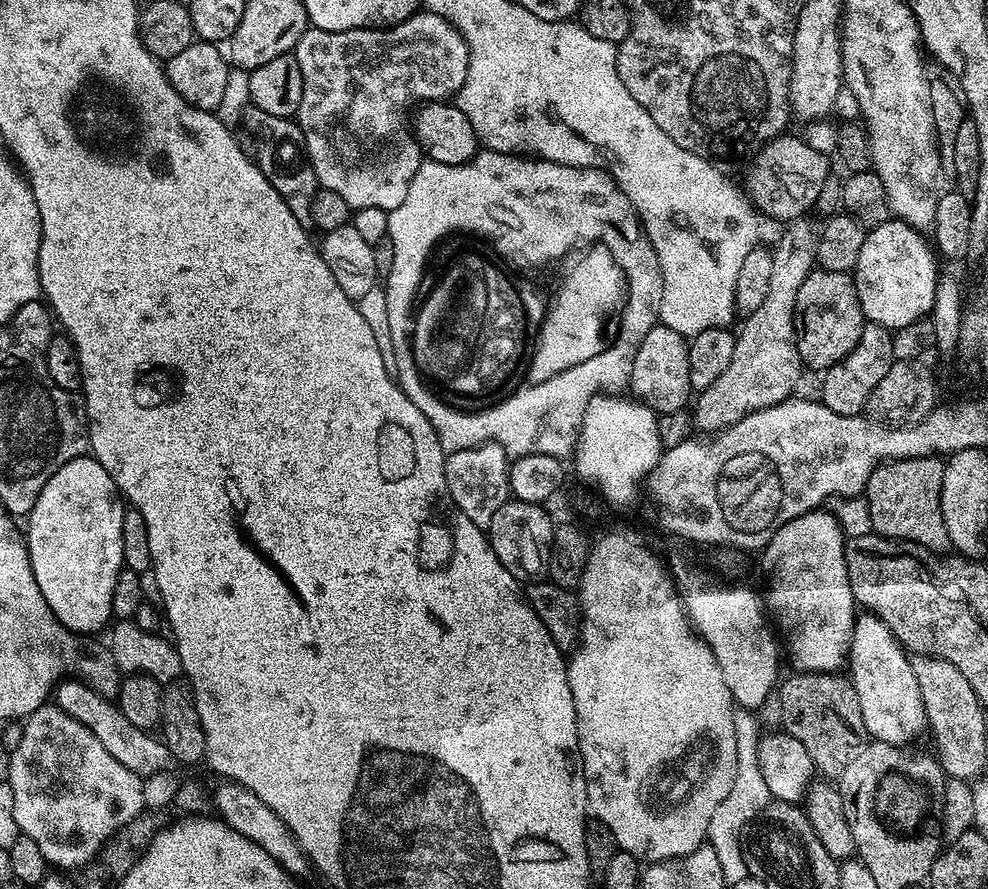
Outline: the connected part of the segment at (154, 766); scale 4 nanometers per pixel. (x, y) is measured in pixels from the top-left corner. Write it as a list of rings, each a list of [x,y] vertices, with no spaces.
[[[75,678],[61,679],[54,688],[54,703],[63,712],[70,714],[70,718],[82,722],[82,726],[86,726],[86,730],[90,730],[90,734],[94,734],[102,746],[106,746],[106,751],[118,758],[126,770],[130,770],[130,774],[147,778],[167,773],[170,766],[173,767],[172,755],[163,739],[156,737],[155,740],[151,731],[134,726],[134,722],[130,722],[130,718],[126,718],[126,714],[122,714],[113,701],[99,696],[89,684]]]

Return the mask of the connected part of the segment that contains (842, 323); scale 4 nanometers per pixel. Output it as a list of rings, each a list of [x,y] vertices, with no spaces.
[[[817,267],[806,278],[806,282],[798,286],[794,326],[796,349],[805,369],[827,370],[846,358],[846,354],[858,346],[865,323],[864,311],[858,302],[856,282],[849,273]]]

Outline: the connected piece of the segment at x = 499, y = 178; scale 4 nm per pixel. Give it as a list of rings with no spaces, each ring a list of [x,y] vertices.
[[[482,150],[467,164],[443,164],[425,159],[421,163],[418,174],[410,182],[410,190],[406,190],[406,198],[402,198],[402,206],[388,213],[389,240],[418,240],[424,238],[424,244],[432,244],[444,228],[462,228],[470,225],[478,232],[490,234],[496,245],[501,245],[509,252],[512,260],[520,260],[520,244],[586,244],[590,238],[602,238],[616,252],[617,258],[627,268],[626,278],[630,280],[630,288],[636,288],[637,301],[632,304],[633,318],[631,328],[644,328],[643,320],[653,327],[658,322],[660,295],[664,289],[660,263],[656,251],[644,235],[640,227],[640,218],[632,209],[632,204],[622,194],[607,173],[596,168],[575,168],[562,166],[549,160],[537,160],[523,156],[513,156],[507,152]]]

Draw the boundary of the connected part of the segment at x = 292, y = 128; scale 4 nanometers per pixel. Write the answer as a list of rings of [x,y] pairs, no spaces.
[[[245,107],[242,126],[248,129],[257,138],[258,152],[254,155],[257,164],[260,165],[262,174],[282,194],[286,206],[290,206],[290,214],[298,218],[298,226],[309,230],[316,228],[312,207],[318,191],[316,171],[308,157],[306,138],[302,134],[299,123],[287,116],[275,116],[266,114],[266,110]]]

